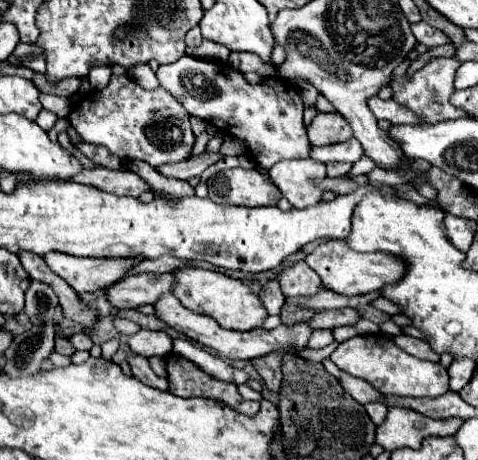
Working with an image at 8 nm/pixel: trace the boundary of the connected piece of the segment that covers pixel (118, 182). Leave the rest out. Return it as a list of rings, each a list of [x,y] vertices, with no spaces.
[[[95,166],[91,170],[79,172],[77,176],[73,176],[73,180],[79,184],[89,184],[99,190],[117,194],[117,196],[139,198],[141,192],[153,192],[151,186],[131,170],[107,170],[107,168]]]

